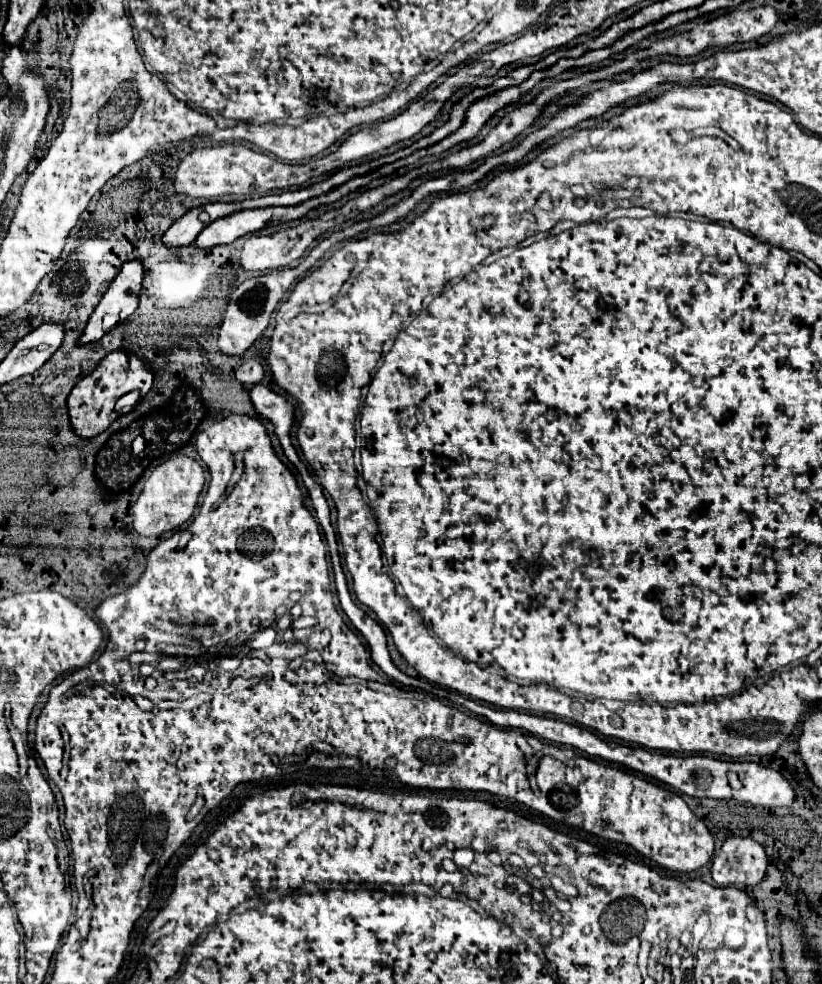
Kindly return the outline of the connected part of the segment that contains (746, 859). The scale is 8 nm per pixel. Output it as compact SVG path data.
M728 837L712 863L712 879L718 885L758 885L768 867L764 847L752 837Z

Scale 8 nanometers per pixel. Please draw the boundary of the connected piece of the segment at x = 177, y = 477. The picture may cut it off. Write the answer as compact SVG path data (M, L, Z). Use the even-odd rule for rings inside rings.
M174 455L158 465L144 485L142 495L134 505L132 529L144 537L162 537L166 531L174 531L190 521L194 515L198 495L204 487L204 469L198 461L186 455Z

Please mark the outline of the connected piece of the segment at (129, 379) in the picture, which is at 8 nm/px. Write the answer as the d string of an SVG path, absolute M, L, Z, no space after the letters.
M112 351L112 355L104 357L98 363L96 371L86 375L78 383L78 387L74 387L74 391L68 395L70 427L82 439L92 439L92 437L100 435L102 431L106 431L112 425L112 421L116 417L120 417L114 409L114 403L130 391L138 391L140 397L144 397L150 391L152 383L154 383L154 373L146 361L136 359L134 355L126 355L124 351Z

